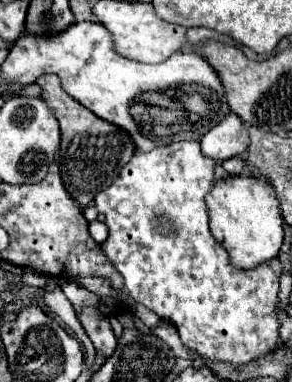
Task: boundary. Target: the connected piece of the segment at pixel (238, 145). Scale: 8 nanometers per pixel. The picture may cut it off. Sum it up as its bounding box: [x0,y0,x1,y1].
[201,113,249,161]

